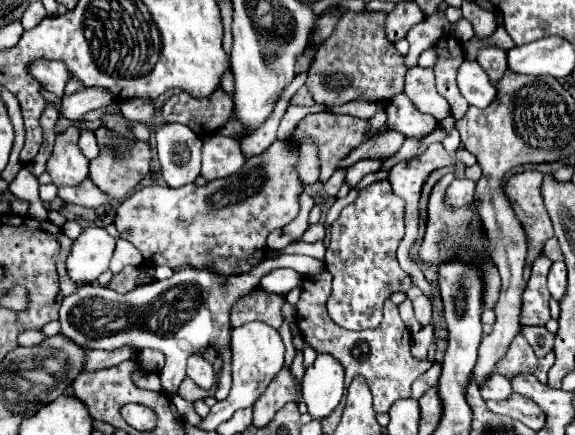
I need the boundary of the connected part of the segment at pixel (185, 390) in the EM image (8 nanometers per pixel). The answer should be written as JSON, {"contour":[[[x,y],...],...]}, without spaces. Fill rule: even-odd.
{"contour":[[[184,378],[182,380],[182,384],[178,388],[178,394],[184,400],[188,400],[188,402],[196,402],[196,400],[200,400],[204,396],[214,396],[214,392],[202,392],[202,388],[196,388],[196,384],[190,378]]]}

